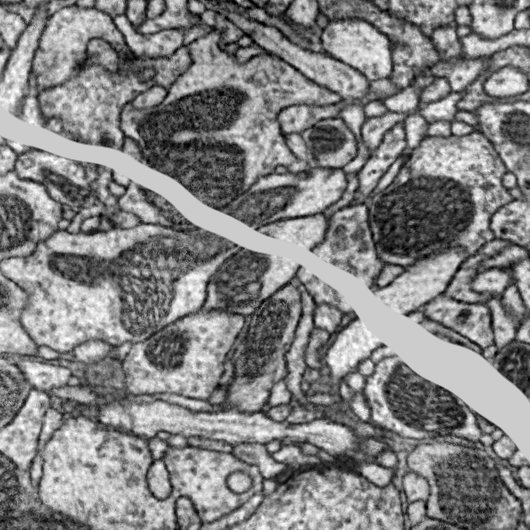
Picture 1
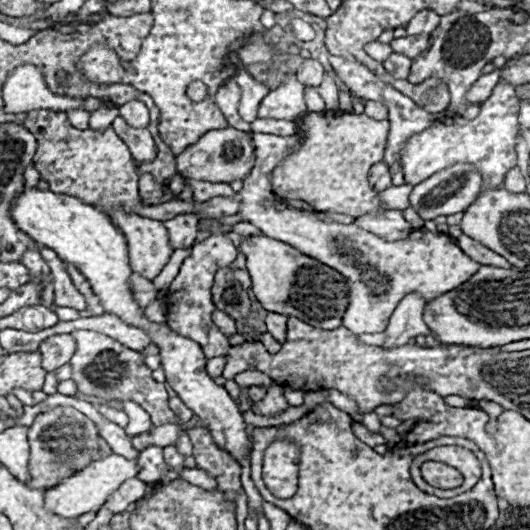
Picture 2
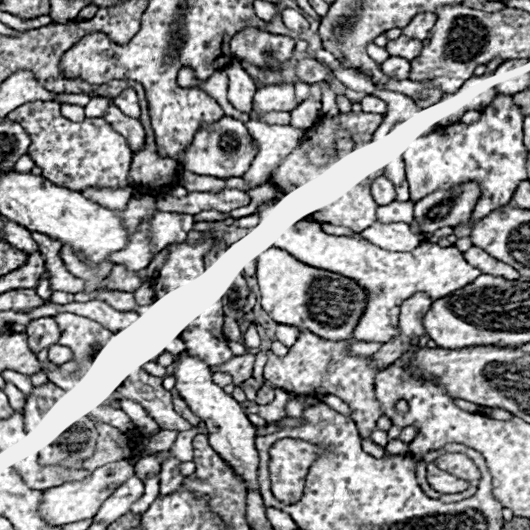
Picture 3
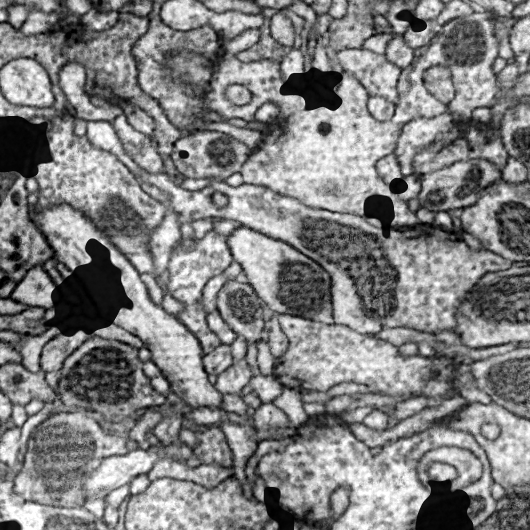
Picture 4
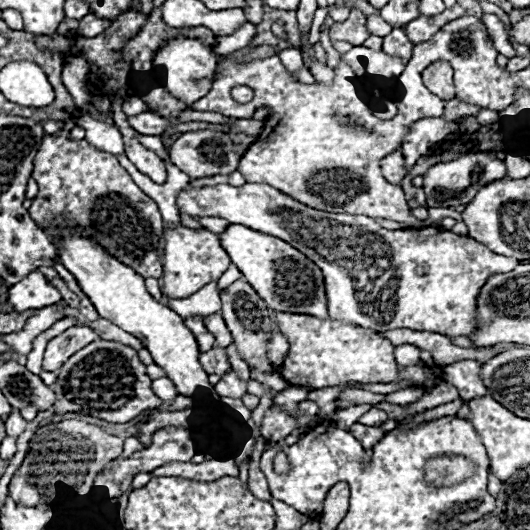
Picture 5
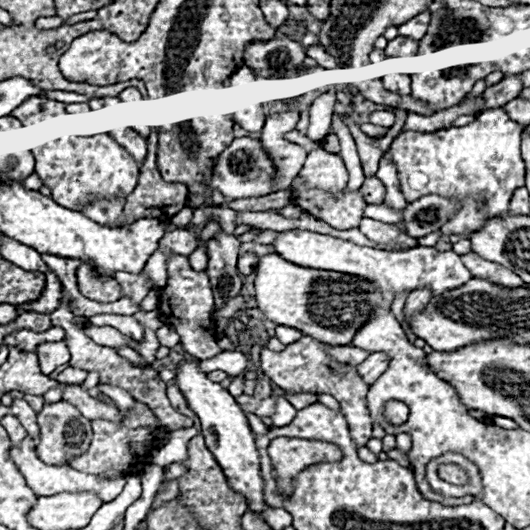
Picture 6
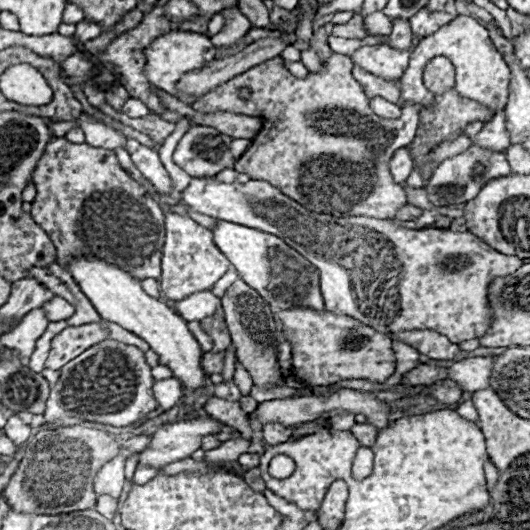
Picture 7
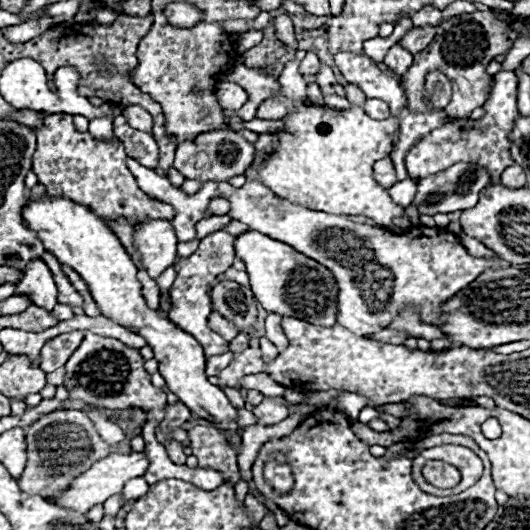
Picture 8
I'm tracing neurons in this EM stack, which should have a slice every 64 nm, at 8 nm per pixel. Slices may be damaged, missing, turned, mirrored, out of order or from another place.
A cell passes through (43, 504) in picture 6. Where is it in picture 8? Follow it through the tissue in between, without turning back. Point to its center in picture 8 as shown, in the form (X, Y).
(107, 477)

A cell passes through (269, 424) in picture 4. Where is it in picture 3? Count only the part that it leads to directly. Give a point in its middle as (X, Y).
(276, 411)

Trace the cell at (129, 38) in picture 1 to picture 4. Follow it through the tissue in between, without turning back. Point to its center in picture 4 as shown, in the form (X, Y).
(373, 71)

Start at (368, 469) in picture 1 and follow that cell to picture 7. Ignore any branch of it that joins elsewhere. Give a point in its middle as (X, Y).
(143, 474)

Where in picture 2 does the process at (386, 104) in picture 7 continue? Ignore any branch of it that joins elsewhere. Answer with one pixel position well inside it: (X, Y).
(375, 110)

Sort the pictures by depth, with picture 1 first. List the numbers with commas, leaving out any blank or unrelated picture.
1, 7, 5, 4, 8, 2, 3, 6

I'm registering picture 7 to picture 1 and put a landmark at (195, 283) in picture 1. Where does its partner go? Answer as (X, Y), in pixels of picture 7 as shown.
(327, 272)

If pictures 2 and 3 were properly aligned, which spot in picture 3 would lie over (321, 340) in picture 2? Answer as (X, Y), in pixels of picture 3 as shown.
(327, 348)

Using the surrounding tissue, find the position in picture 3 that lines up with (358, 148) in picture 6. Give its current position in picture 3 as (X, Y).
(350, 131)

